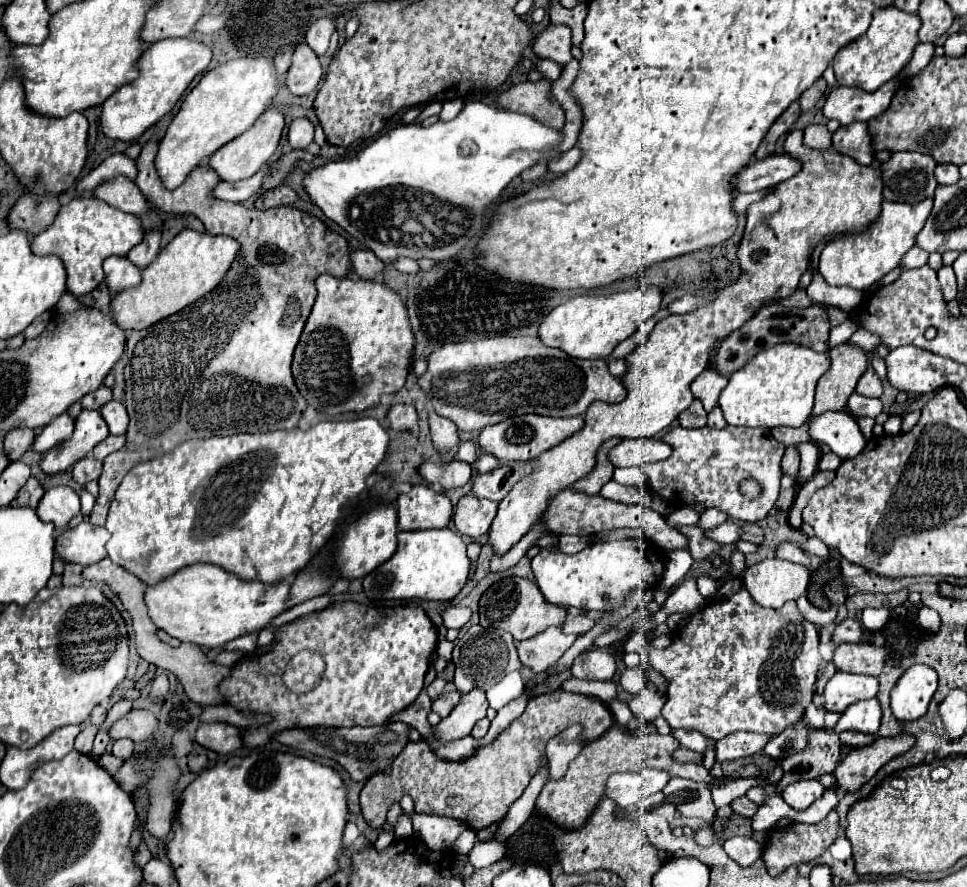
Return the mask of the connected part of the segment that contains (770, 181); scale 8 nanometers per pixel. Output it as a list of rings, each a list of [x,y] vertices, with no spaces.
[[[772,155],[764,161],[754,161],[738,179],[734,179],[734,191],[748,193],[760,191],[766,187],[774,187],[790,177],[794,177],[802,169],[802,163],[790,155]]]

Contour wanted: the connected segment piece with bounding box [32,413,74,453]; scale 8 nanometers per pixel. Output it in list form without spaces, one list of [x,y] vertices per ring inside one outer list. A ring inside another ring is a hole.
[[[62,413],[52,423],[48,423],[44,429],[38,431],[34,445],[32,445],[32,451],[38,451],[38,453],[50,451],[52,447],[62,443],[64,439],[70,439],[72,431],[74,431],[74,419],[68,413]]]

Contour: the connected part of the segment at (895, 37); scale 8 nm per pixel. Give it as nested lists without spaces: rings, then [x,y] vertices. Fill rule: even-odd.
[[[894,5],[874,11],[868,31],[860,39],[846,45],[832,61],[838,85],[876,91],[880,85],[894,79],[904,69],[904,65],[912,59],[914,47],[920,43],[918,41],[920,23],[922,21],[918,19],[918,15],[898,11]]]

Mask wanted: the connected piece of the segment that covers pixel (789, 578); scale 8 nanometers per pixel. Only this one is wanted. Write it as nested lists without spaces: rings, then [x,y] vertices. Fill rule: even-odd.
[[[778,557],[764,559],[744,573],[744,587],[762,607],[782,607],[786,601],[806,595],[808,583],[808,567]]]

